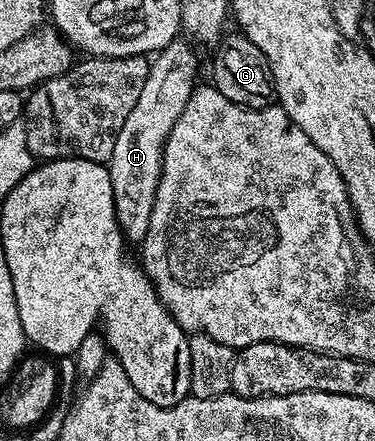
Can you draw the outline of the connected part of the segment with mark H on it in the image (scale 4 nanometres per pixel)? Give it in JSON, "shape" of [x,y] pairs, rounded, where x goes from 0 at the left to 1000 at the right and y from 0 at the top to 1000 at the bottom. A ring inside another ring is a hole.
{"shape":[[[472,88],[413,122],[400,141],[395,177],[373,206],[373,222],[323,286],[299,338],[299,356],[285,370],[312,506],[339,549],[357,556],[376,553],[392,533],[416,429],[424,426],[435,333],[448,302],[477,272],[523,195],[528,129],[504,102],[512,104],[499,91]]]}

